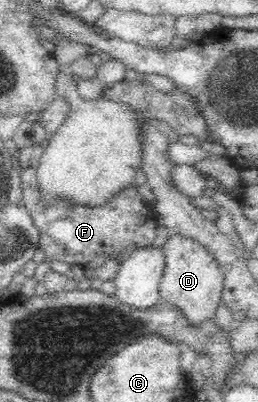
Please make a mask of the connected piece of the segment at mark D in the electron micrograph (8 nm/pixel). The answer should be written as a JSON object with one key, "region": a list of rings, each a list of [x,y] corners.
{"region":[[[180,234],[169,236],[162,249],[165,268],[159,286],[159,300],[179,309],[190,328],[213,321],[222,299],[224,286],[224,277],[217,261],[196,240]]]}

